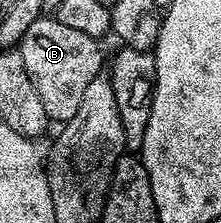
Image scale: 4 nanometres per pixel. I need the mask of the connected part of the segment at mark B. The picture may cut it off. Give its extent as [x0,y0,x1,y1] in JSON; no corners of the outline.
[19,17,102,125]

